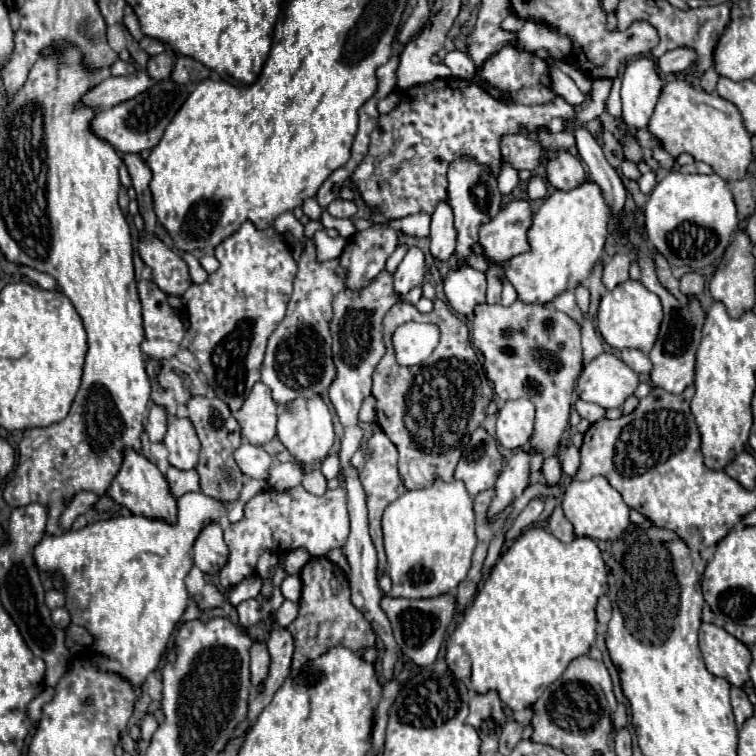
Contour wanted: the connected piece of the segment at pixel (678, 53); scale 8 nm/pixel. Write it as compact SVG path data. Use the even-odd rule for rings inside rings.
M676 48L666 52L662 58L658 58L658 68L662 72L682 72L696 64L698 56L692 48Z

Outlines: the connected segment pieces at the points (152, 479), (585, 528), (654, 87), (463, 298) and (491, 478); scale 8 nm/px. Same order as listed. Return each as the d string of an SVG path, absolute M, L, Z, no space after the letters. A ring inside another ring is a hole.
M124 448L122 468L120 468L118 476L114 478L114 482L110 484L106 494L116 504L130 508L134 514L146 514L148 518L162 518L166 522L174 522L176 512L178 512L176 510L176 498L172 496L164 474L158 470L156 464L152 464L144 454L136 452L134 448Z
M594 476L588 482L570 480L564 488L562 508L568 522L574 526L576 536L588 536L594 540L616 540L630 526L630 508L604 476Z
M650 56L630 60L622 76L622 120L634 128L646 128L660 90L662 80L658 76L656 60Z
M456 266L444 278L444 294L452 309L469 316L478 304L486 302L487 279L472 266Z
M480 426L472 432L470 442L462 450L462 458L456 466L454 478L466 484L470 496L494 486L502 468L502 456L496 440Z

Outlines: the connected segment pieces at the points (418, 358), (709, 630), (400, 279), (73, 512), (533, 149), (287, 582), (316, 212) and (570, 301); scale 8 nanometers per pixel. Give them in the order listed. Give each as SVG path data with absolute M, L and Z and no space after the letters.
M402 324L396 328L392 342L402 366L424 362L438 346L440 330L436 324Z
M714 624L700 626L700 650L706 668L720 678L726 678L732 686L744 686L748 680L750 650L730 636L724 628Z
M412 246L408 250L408 254L404 256L404 260L400 262L400 266L394 272L394 288L396 292L404 294L414 286L420 286L424 282L424 252L416 246Z
M78 492L78 494L72 498L70 506L62 512L62 518L60 518L62 528L70 530L74 518L80 516L80 514L86 514L88 510L94 510L94 504L96 504L96 502L98 502L98 496L96 496L96 494L92 494L92 492Z
M512 134L502 137L500 142L502 156L516 168L516 170L536 170L544 160L544 148L539 143L527 138L525 134Z
M292 574L292 576L286 576L284 582L280 584L280 592L286 600L292 600L292 602L298 602L300 600L300 590L302 590L302 580L300 580L300 574Z
M308 198L306 202L304 202L304 214L308 216L308 218L312 218L312 220L320 220L320 214L322 214L322 208L320 208L320 204L316 202L316 198Z
M566 292L566 294L562 294L562 298L554 298L552 306L554 306L556 310L562 310L562 312L570 314L570 318L574 318L576 322L582 320L582 312L580 312L580 308L578 308L578 304L576 304L574 292Z

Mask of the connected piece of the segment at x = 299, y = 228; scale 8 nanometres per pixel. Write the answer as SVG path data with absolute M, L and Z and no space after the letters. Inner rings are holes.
M284 212L282 216L278 216L278 218L274 220L274 228L276 228L278 232L282 232L282 234L284 234L286 230L292 230L298 240L304 236L304 226L294 218L292 212Z

